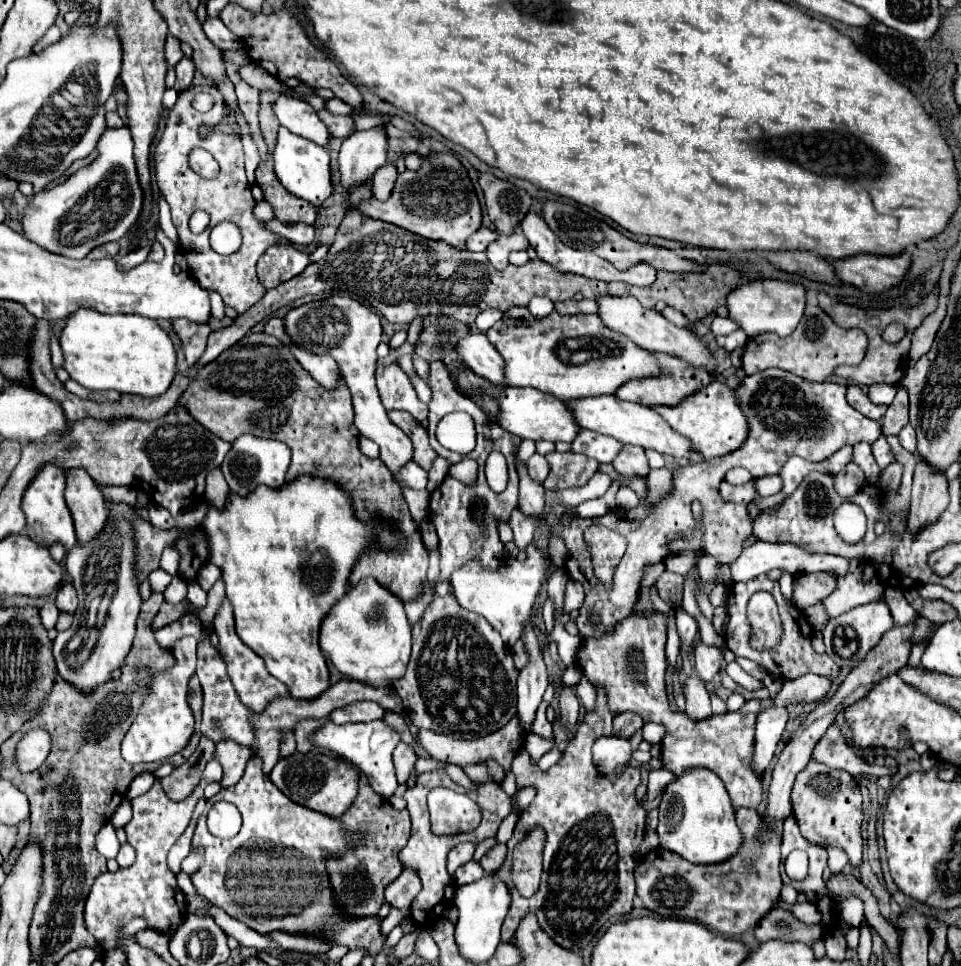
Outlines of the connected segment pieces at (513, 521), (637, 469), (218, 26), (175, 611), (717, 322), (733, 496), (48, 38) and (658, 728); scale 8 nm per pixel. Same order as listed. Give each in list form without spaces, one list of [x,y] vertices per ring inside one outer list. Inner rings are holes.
[[[513,510],[509,524],[515,532],[513,542],[519,548],[519,560],[525,560],[525,548],[531,544],[531,538],[533,538],[533,532],[535,532],[535,520],[523,516],[519,510]]]
[[[625,446],[613,462],[613,468],[625,478],[645,478],[649,474],[649,464],[645,458],[645,450],[637,446]]]
[[[207,16],[205,22],[203,22],[203,32],[221,50],[231,50],[231,48],[241,48],[243,46],[241,40],[219,18]]]
[[[163,604],[161,606],[161,610],[159,610],[159,614],[155,616],[155,620],[153,620],[153,630],[155,628],[163,628],[165,624],[171,624],[171,622],[175,622],[175,620],[179,620],[181,616],[185,616],[185,614],[199,614],[199,610],[195,610],[195,608],[189,608],[187,604]]]
[[[715,316],[713,322],[711,322],[711,330],[713,330],[715,336],[731,334],[731,332],[735,332],[737,328],[739,328],[739,326],[737,326],[733,320],[729,320],[729,318],[719,318],[719,316]]]
[[[723,480],[721,486],[719,486],[719,492],[721,492],[721,496],[723,496],[725,500],[741,502],[741,504],[749,504],[751,500],[755,500],[755,498],[759,496],[753,480],[749,480],[749,482],[743,484],[743,486],[731,486],[731,484],[727,484],[727,482]]]
[[[53,24],[53,26],[43,34],[43,38],[33,46],[33,48],[35,48],[35,52],[41,52],[45,46],[49,46],[49,44],[57,42],[57,40],[59,40],[59,36],[61,36],[61,32],[59,32],[59,28]]]
[[[645,724],[645,740],[651,744],[661,744],[665,736],[665,726],[663,724]]]

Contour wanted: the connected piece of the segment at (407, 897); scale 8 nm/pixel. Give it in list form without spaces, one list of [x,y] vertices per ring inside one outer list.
[[[405,868],[401,872],[401,876],[397,880],[393,880],[387,888],[385,888],[385,902],[391,906],[391,908],[399,908],[403,912],[403,920],[401,920],[401,928],[403,928],[403,934],[409,934],[413,928],[411,928],[411,918],[409,918],[409,908],[411,908],[411,902],[413,898],[417,896],[417,892],[421,890],[421,880],[419,876]]]

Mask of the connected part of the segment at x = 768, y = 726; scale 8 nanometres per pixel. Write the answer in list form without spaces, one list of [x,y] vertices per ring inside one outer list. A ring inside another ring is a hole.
[[[771,706],[769,710],[763,710],[757,718],[757,734],[755,734],[755,756],[753,756],[753,768],[757,774],[761,774],[777,748],[777,742],[783,736],[785,724],[787,724],[789,712],[781,706]]]

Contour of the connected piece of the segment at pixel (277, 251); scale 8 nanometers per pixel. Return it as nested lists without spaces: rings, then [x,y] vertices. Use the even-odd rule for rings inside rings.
[[[273,246],[269,248],[257,262],[257,276],[265,288],[275,288],[293,276],[299,276],[309,258],[295,248],[289,246]]]

